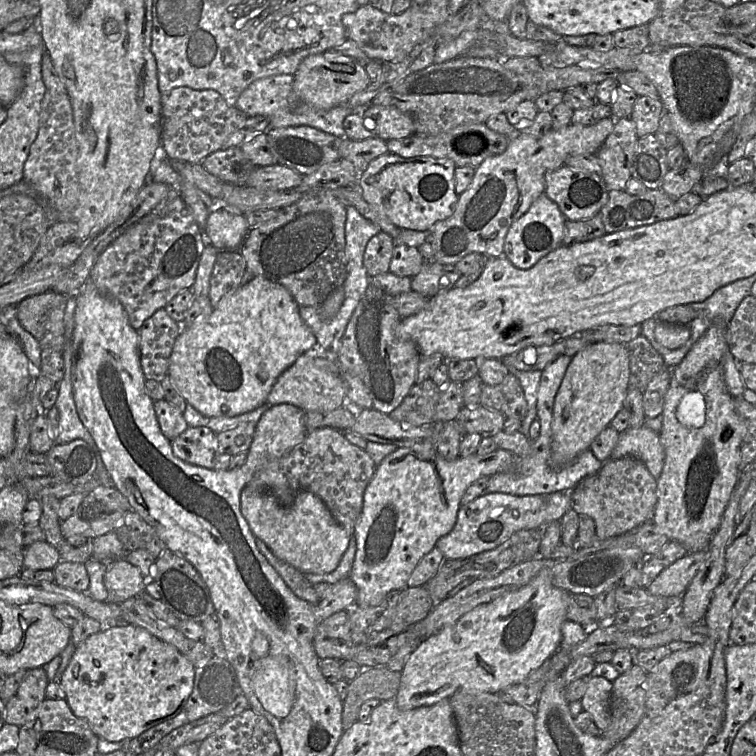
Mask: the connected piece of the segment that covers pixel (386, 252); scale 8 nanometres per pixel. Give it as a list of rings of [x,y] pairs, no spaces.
[[[379,232],[368,241],[363,265],[369,276],[374,277],[389,271],[394,250],[394,239],[385,232]]]

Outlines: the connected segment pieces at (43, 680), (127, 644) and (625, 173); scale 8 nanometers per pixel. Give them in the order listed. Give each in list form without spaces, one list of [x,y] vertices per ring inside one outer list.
[[[43,667],[29,670],[16,694],[5,703],[5,722],[18,727],[23,726],[46,699],[45,691],[49,682]]]
[[[126,624],[103,629],[99,633],[90,636],[84,642],[79,644],[76,647],[66,670],[62,674],[60,684],[66,693],[67,703],[74,715],[87,722],[92,731],[99,738],[104,738],[110,742],[127,742],[128,740],[139,736],[153,726],[171,720],[183,712],[185,703],[193,690],[194,678],[194,665],[187,658],[185,658],[173,645],[158,639],[147,630],[139,626]]]
[[[620,118],[597,151],[600,175],[609,191],[625,190],[631,178],[631,157],[638,138],[634,122],[630,118]]]

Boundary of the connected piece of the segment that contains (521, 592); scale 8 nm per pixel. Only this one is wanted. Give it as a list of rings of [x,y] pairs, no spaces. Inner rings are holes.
[[[543,570],[523,587],[478,605],[456,622],[424,639],[410,654],[401,671],[400,686],[395,695],[398,708],[407,711],[431,705],[458,691],[497,693],[521,682],[558,650],[565,620],[567,592],[554,586],[550,571]]]

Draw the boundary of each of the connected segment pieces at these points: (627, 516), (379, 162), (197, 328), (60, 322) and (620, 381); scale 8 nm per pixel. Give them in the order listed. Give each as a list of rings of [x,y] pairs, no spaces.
[[[608,459],[595,476],[588,476],[582,487],[572,489],[571,509],[591,517],[595,522],[595,536],[608,539],[652,522],[657,502],[656,487],[657,479],[639,459]]]
[[[388,152],[371,161],[360,172],[358,185],[364,200],[400,229],[430,231],[436,222],[449,218],[455,210],[458,200],[458,195],[455,192],[455,168],[454,162],[448,158],[430,156],[404,158]]]
[[[253,276],[247,283],[227,293],[213,308],[211,315],[204,322],[182,329],[173,346],[167,375],[187,403],[207,417],[237,416],[258,408],[266,402],[267,396],[278,377],[289,368],[300,355],[319,346],[317,345],[317,340],[312,330],[302,320],[299,308],[291,293],[284,286],[261,276]]]
[[[46,292],[30,296],[16,305],[16,318],[36,338],[41,349],[51,348],[62,353],[66,342],[64,315],[69,298],[59,293]]]
[[[593,342],[572,356],[553,407],[550,460],[553,468],[570,464],[624,407],[629,388],[630,367],[626,346]]]

